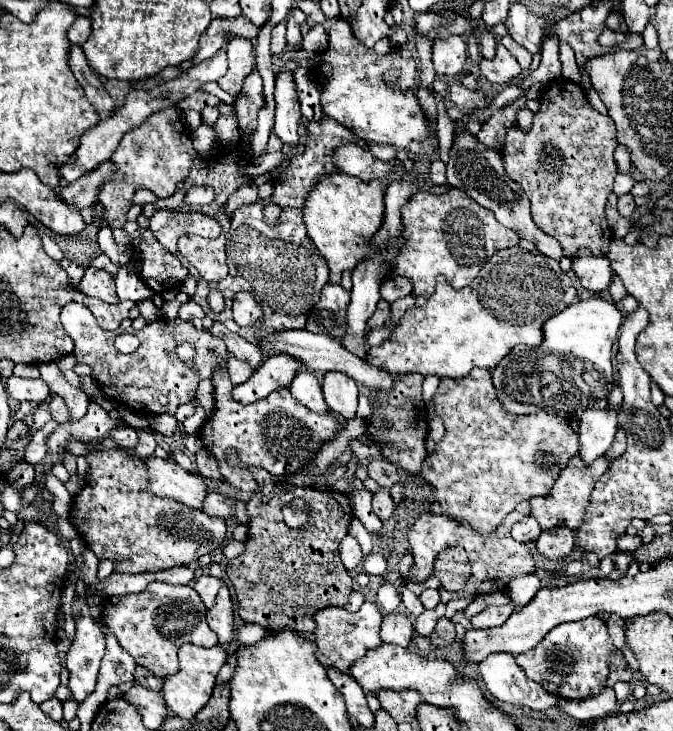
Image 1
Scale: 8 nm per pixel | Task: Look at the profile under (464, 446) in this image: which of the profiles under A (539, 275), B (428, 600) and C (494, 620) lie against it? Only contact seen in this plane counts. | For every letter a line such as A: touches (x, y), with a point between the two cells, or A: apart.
A: touches (467, 373)
B: apart
C: apart

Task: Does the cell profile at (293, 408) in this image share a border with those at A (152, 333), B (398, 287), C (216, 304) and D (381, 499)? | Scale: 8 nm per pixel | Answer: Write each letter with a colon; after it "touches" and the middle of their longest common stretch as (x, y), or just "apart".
A: touches (217, 368)
B: apart
C: apart
D: apart

